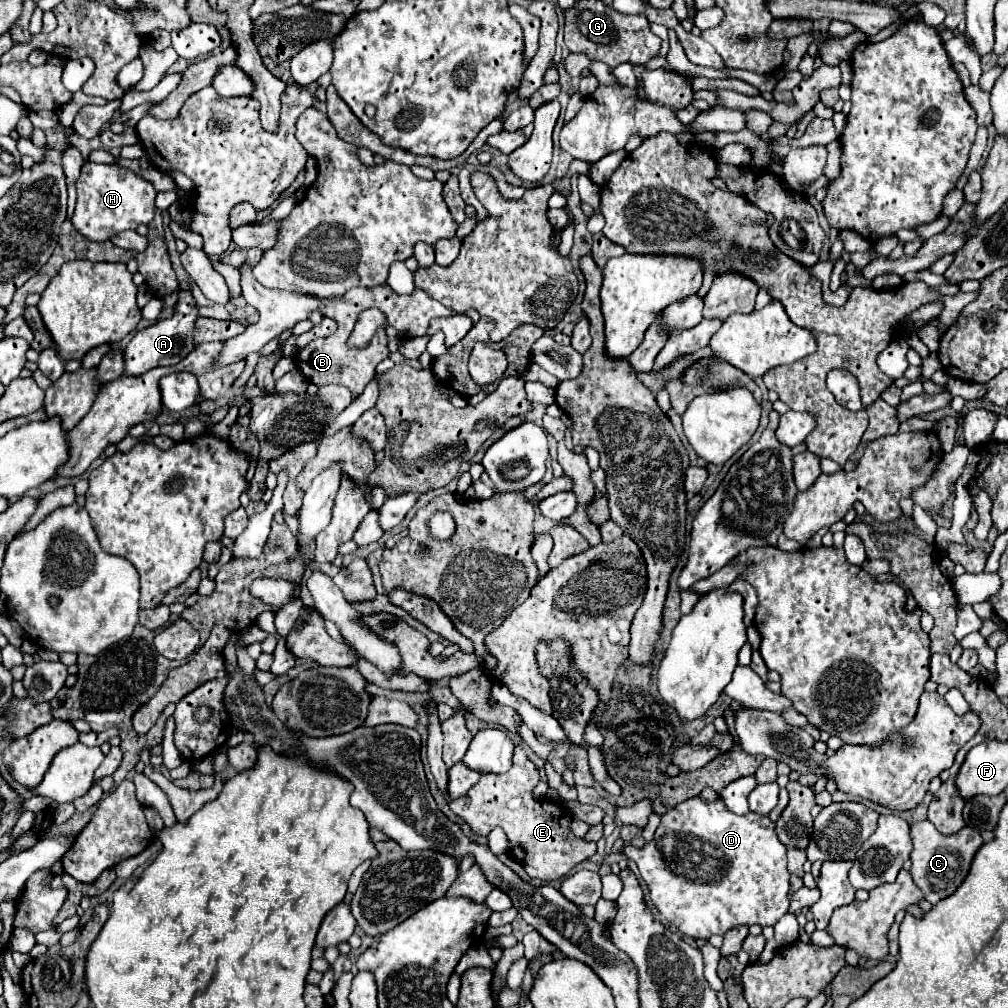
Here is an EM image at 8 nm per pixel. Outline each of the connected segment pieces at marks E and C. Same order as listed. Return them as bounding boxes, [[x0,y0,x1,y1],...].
[[449,745,597,883],[911,819,983,905]]

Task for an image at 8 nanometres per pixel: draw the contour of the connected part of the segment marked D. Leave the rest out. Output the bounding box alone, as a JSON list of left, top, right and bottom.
[623,797,791,939]

